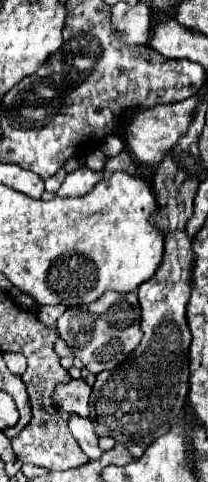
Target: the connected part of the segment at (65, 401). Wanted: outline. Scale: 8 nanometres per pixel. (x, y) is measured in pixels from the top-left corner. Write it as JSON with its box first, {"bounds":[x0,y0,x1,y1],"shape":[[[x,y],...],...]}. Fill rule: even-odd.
{"bounds":[54,378,90,416],"shape":[[[82,378],[70,380],[54,390],[54,404],[58,404],[66,412],[78,412],[80,416],[88,416],[88,398],[90,386]]]}

